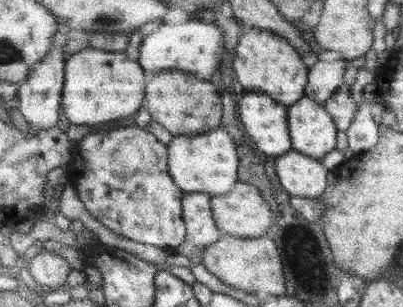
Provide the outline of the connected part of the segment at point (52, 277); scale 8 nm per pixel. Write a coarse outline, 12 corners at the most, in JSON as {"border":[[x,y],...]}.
{"border":[[45,249],[32,259],[32,277],[45,291],[67,284],[69,258]]}

